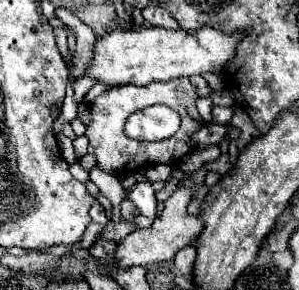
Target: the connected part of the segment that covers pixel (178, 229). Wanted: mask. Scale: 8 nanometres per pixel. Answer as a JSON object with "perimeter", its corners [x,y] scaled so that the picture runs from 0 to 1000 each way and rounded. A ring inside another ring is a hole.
{"perimeter":[[[625,641],[592,648],[559,690],[545,731],[512,759],[505,786],[485,793],[452,793],[438,800],[411,834],[391,841],[391,910],[425,924],[425,917],[505,917],[525,903],[579,903],[585,876],[619,855],[645,848],[679,793],[679,772],[666,745],[645,745],[625,731]]]}

